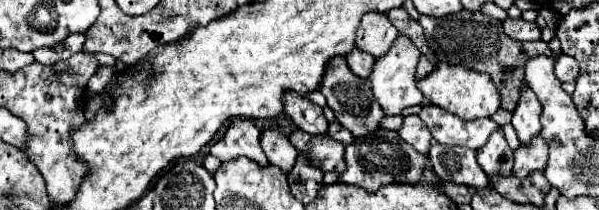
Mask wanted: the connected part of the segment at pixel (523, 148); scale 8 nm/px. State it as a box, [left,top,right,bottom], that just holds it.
[514,137,548,179]

